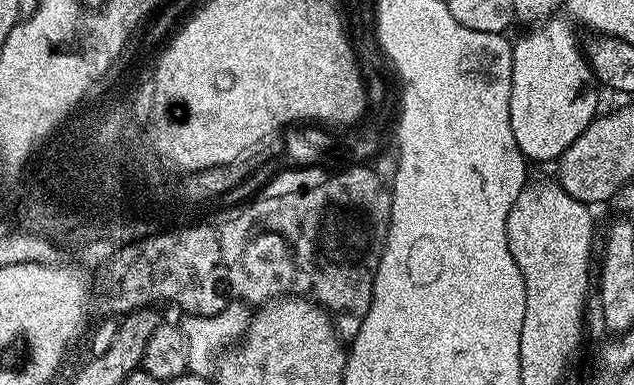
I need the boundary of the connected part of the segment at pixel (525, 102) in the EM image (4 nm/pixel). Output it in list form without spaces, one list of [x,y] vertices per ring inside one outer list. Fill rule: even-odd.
[[[553,16],[527,29],[519,42],[513,43],[512,96],[510,119],[518,153],[531,163],[550,162],[562,155],[584,132],[582,126],[582,66],[586,55],[578,50],[578,38],[570,22]]]

